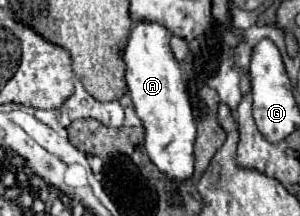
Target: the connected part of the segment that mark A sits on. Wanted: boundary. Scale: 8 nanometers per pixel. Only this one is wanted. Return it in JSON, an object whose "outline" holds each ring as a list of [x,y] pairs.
{"outline":[[[135,23],[131,29],[129,43],[125,47],[125,65],[127,65],[127,89],[135,107],[137,117],[141,119],[145,127],[145,151],[149,159],[157,165],[157,169],[165,175],[169,183],[183,183],[193,175],[193,143],[195,143],[195,121],[191,113],[191,103],[185,93],[183,73],[179,69],[179,63],[175,61],[171,47],[169,47],[171,35],[167,29],[155,23]]]}

